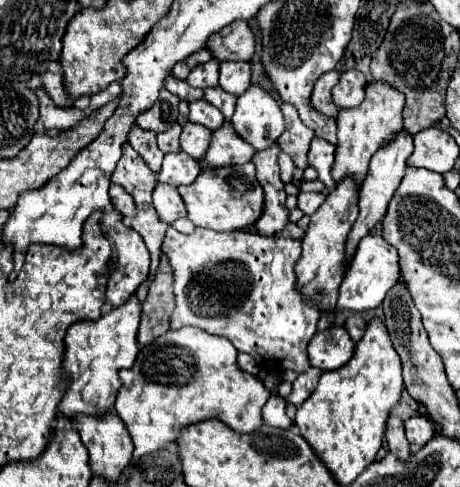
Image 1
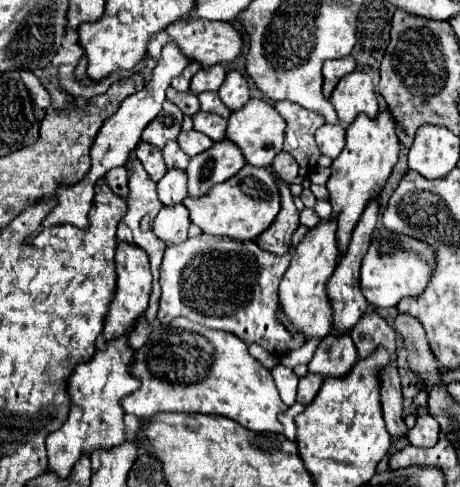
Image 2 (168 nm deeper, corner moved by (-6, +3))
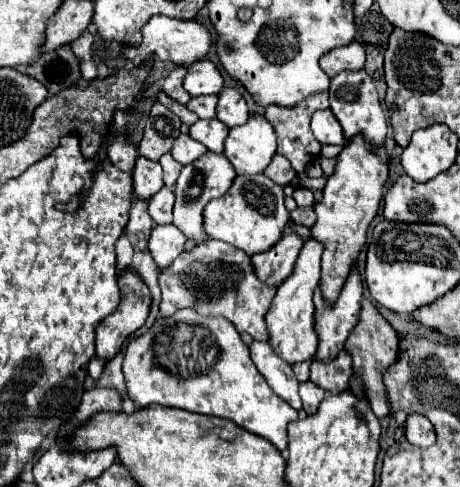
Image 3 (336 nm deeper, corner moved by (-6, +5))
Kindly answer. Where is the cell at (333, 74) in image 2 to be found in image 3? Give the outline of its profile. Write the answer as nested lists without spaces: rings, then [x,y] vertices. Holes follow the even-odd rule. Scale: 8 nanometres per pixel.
[[[352,41],[346,47],[324,53],[324,57],[320,57],[320,67],[328,77],[334,77],[346,69],[362,69],[364,61],[366,61],[364,47],[358,41]]]

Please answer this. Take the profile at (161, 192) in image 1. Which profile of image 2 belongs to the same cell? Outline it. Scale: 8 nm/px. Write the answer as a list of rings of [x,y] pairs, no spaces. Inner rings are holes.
[[[176,203],[176,207],[162,207],[152,223],[156,237],[166,241],[166,245],[182,243],[184,239],[188,239],[188,227],[190,215],[182,203]]]

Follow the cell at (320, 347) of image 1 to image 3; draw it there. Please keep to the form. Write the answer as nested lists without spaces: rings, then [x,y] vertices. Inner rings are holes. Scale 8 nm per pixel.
[[[346,351],[338,353],[332,363],[318,363],[316,359],[312,359],[310,381],[324,391],[330,393],[346,391],[350,375],[352,375],[352,359],[348,357]]]

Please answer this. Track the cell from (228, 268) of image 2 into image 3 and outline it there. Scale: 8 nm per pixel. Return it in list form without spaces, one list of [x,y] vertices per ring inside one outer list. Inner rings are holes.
[[[208,239],[204,245],[196,245],[192,251],[184,251],[172,265],[160,273],[160,315],[168,317],[182,307],[192,307],[200,315],[226,317],[238,331],[250,333],[254,341],[266,341],[268,329],[264,315],[274,299],[276,289],[266,287],[254,275],[250,257],[222,241]]]

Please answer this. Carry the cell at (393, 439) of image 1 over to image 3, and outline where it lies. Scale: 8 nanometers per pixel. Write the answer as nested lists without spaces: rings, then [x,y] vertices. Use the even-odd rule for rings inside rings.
[[[362,299],[362,309],[360,309],[360,319],[356,323],[356,327],[352,329],[344,349],[350,353],[352,357],[352,365],[354,371],[362,375],[364,385],[366,385],[366,393],[368,393],[368,401],[370,407],[374,411],[374,415],[378,419],[388,415],[388,405],[386,405],[386,395],[384,395],[384,383],[382,383],[382,375],[386,371],[388,365],[392,365],[396,361],[396,353],[398,353],[398,333],[394,331],[394,327],[380,315],[380,311],[374,307],[372,301]]]

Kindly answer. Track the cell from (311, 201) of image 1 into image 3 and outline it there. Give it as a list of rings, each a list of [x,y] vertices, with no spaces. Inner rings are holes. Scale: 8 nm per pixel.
[[[296,187],[296,191],[294,191],[294,195],[292,195],[292,197],[296,199],[296,203],[298,203],[300,207],[312,207],[312,205],[314,205],[314,195],[312,195],[312,191],[310,191],[310,189]]]

